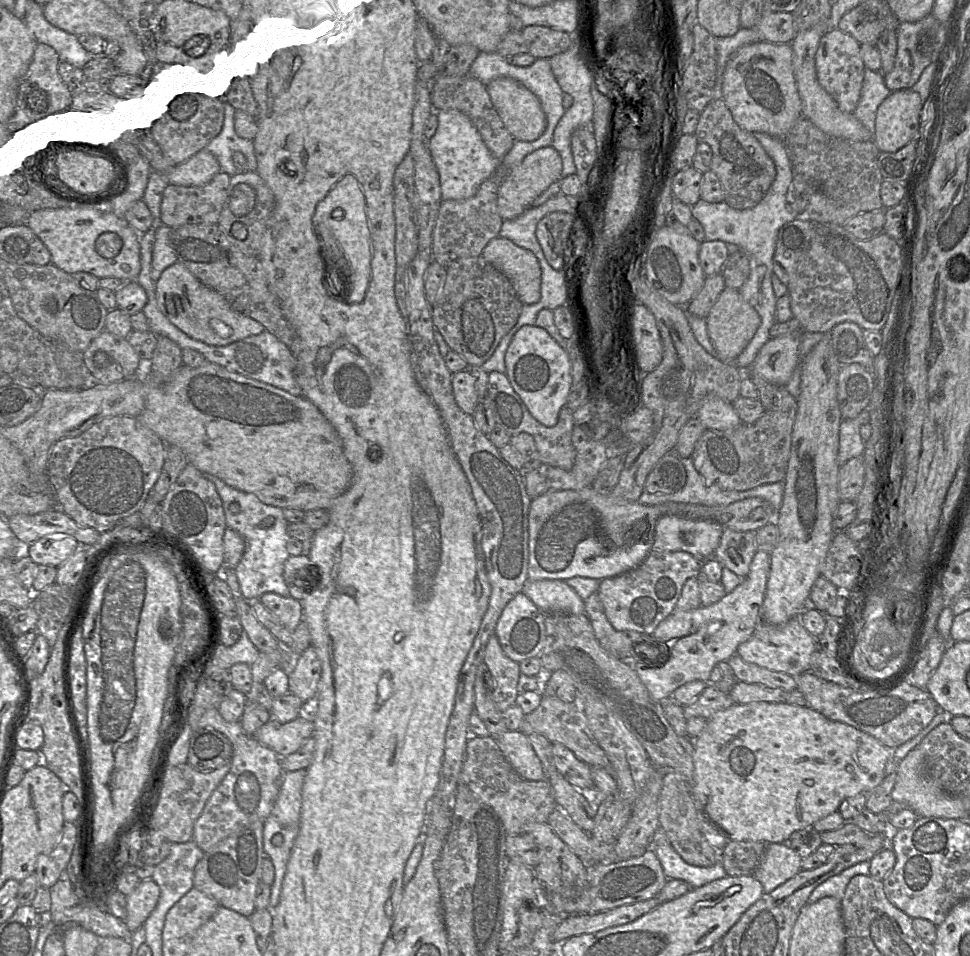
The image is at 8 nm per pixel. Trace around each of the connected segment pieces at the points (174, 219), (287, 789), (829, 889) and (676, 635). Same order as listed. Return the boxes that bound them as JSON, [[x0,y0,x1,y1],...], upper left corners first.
[[160,171,229,230],[263,770,307,909],[807,861,870,903],[623,550,770,701]]

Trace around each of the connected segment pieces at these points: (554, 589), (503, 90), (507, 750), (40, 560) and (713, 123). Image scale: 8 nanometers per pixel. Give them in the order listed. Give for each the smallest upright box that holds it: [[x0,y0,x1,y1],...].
[[521,580,585,614],[486,77,546,141],[494,731,546,781],[27,534,79,567],[694,98,775,210]]

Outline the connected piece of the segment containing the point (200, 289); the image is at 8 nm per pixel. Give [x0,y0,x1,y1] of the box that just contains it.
[154,263,265,347]

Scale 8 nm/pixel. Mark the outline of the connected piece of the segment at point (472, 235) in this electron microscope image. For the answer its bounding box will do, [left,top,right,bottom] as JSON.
[432,161,510,268]

